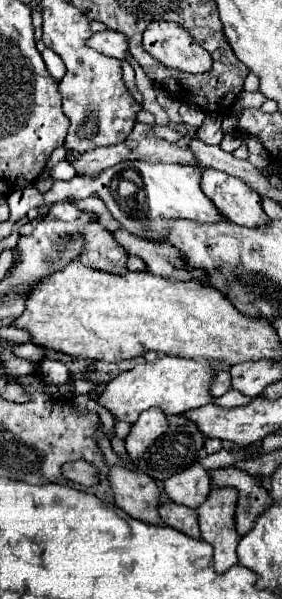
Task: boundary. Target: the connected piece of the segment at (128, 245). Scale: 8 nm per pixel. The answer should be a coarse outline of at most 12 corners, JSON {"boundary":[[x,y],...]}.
{"boundary":[[124,228],[114,238],[140,256],[154,276],[172,282],[202,280],[186,270],[182,254],[168,242],[134,238]]}

